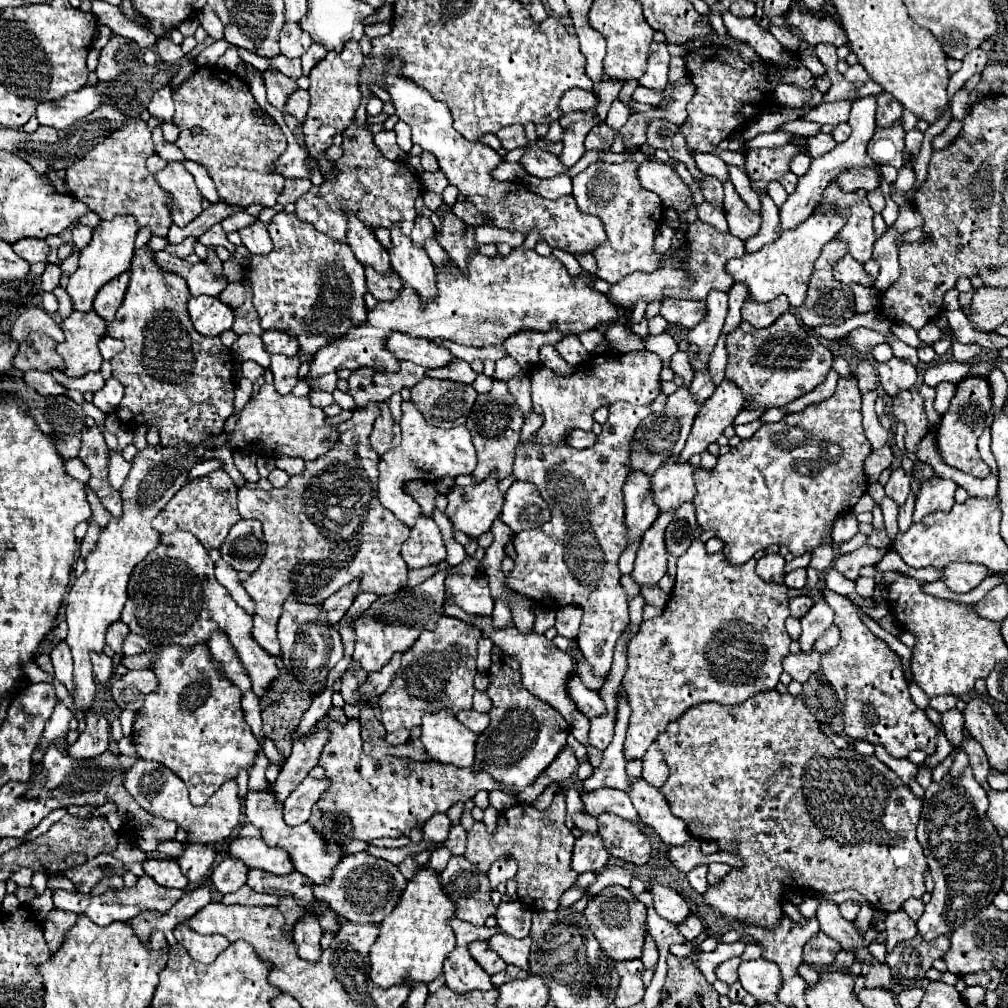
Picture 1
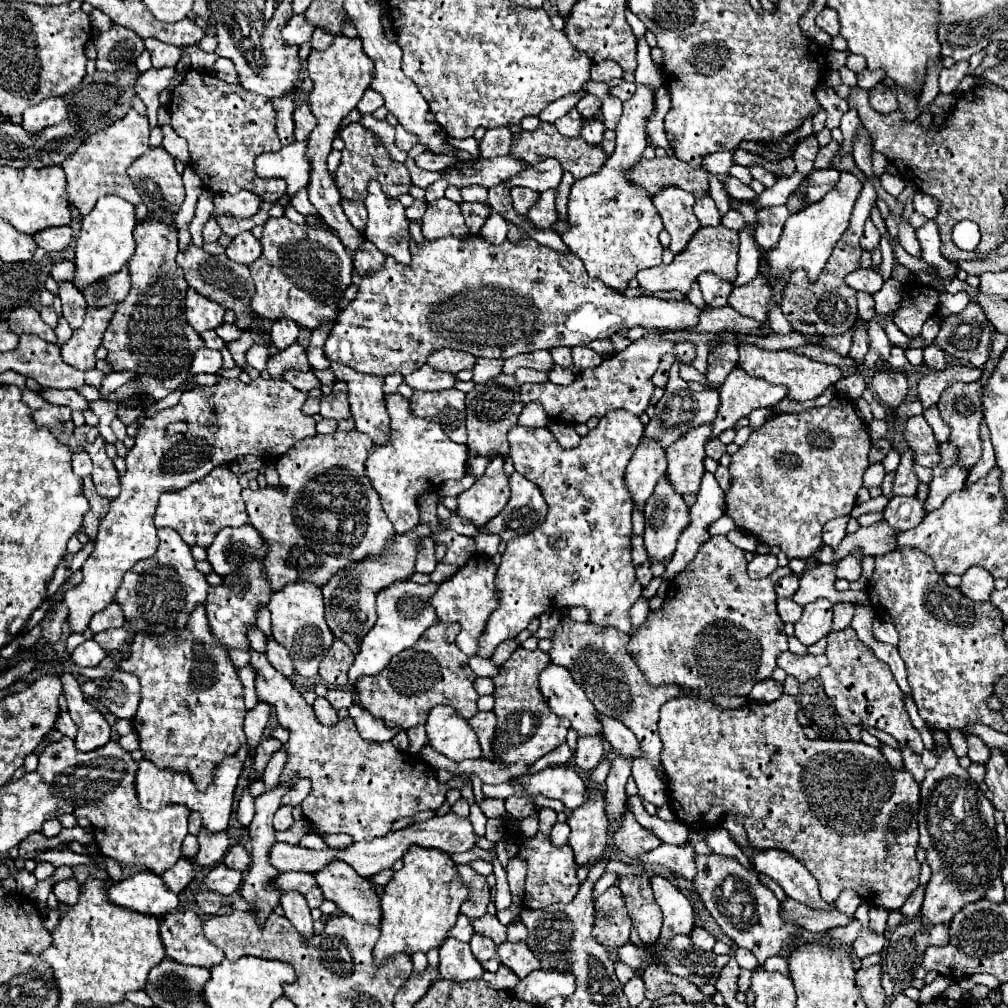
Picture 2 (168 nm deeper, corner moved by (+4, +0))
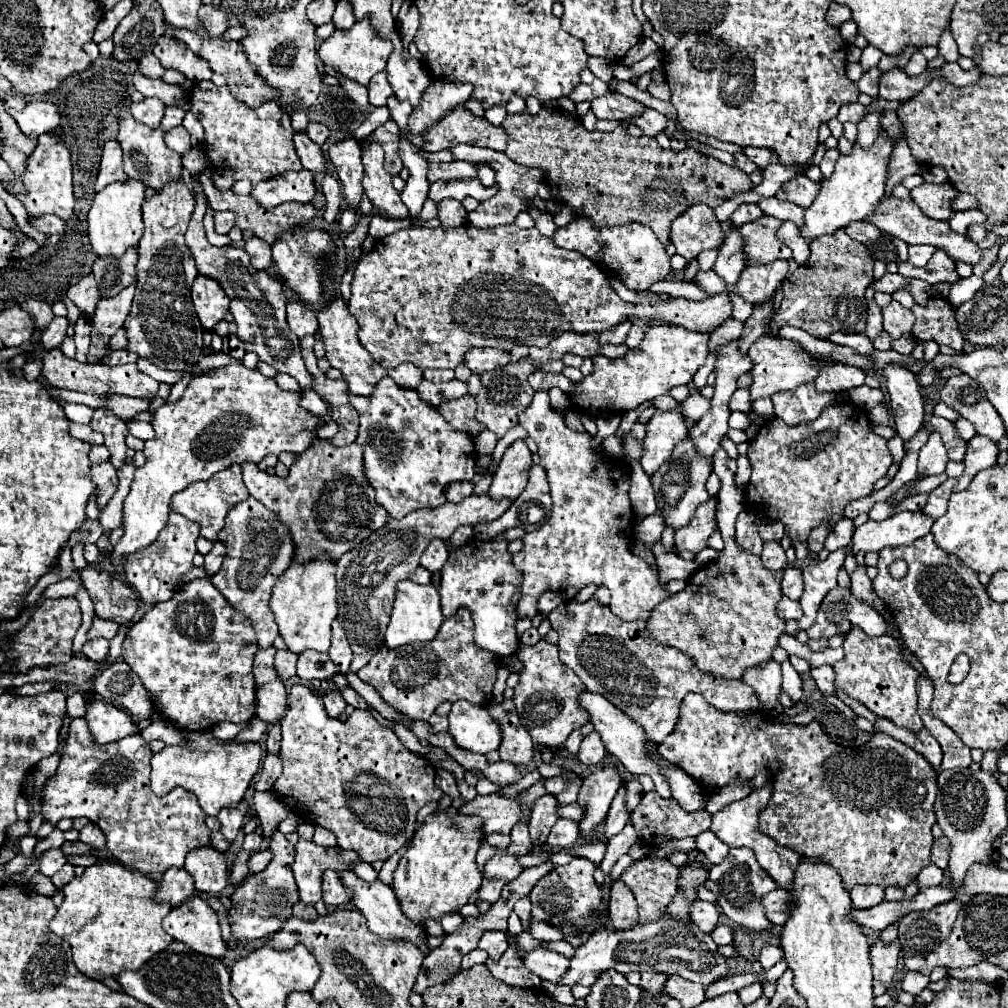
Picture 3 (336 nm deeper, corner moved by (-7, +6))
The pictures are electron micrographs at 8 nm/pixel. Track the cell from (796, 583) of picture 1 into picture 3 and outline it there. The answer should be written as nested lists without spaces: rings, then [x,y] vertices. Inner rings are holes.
[[[785,568],[781,590],[783,590],[785,596],[789,596],[793,600],[801,598],[801,594],[803,594],[803,578],[801,578],[799,568]]]

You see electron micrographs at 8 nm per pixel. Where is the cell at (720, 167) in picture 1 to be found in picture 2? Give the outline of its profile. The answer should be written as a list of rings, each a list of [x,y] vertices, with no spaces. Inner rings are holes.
[[[728,176],[726,178],[726,192],[732,196],[732,198],[738,198],[738,200],[748,200],[748,202],[754,202],[758,200],[758,194],[754,190],[750,190],[746,184],[740,184],[740,180]]]

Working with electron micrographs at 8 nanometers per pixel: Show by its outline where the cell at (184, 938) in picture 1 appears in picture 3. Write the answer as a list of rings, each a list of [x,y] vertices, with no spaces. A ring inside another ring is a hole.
[[[193,896],[185,900],[181,906],[175,906],[163,918],[163,928],[175,940],[187,944],[191,950],[199,954],[223,958],[229,950],[221,936],[217,914],[199,896]]]

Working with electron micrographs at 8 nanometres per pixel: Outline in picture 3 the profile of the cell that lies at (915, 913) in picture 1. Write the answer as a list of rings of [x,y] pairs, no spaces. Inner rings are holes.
[[[929,864],[927,868],[923,868],[919,872],[917,884],[919,884],[919,890],[925,890],[927,886],[939,886],[941,880],[943,880],[943,870],[937,868],[935,864]]]

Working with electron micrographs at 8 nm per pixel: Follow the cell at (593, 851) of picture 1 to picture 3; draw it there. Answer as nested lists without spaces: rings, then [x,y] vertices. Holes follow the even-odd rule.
[[[603,768],[587,778],[583,778],[577,804],[583,808],[583,818],[579,822],[583,838],[599,836],[599,828],[607,818],[613,796],[621,786],[621,776],[615,768]]]

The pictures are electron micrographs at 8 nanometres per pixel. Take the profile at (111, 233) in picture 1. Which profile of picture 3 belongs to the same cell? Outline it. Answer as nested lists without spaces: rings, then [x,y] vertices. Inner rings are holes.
[[[127,180],[109,184],[101,192],[95,194],[93,206],[87,214],[87,234],[93,252],[99,258],[119,258],[127,252],[127,248],[135,248],[143,236],[143,218],[141,218],[141,204],[145,200],[145,184],[139,180]]]

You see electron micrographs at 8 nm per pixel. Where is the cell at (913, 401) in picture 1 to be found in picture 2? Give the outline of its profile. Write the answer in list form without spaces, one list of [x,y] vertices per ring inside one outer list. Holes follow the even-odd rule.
[[[912,416],[906,424],[904,438],[916,452],[916,460],[924,468],[934,468],[940,464],[940,442],[934,438],[932,428],[924,416]]]

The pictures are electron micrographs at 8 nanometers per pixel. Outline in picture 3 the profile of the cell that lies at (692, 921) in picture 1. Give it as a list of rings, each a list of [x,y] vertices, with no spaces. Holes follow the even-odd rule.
[[[717,926],[711,932],[711,938],[715,940],[717,946],[725,946],[725,944],[731,944],[733,942],[733,932],[731,932],[729,926]]]

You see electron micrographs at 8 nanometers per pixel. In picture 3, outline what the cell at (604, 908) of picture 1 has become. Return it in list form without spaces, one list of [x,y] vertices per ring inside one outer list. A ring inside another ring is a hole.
[[[615,880],[609,892],[609,924],[613,930],[629,930],[639,924],[635,896],[621,880]]]

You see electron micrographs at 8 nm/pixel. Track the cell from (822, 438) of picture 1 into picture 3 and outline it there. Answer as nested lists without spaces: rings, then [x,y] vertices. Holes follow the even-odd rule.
[[[839,402],[823,410],[815,422],[801,422],[799,426],[787,426],[783,420],[773,418],[761,426],[759,434],[749,442],[747,458],[751,460],[753,474],[745,490],[749,508],[765,520],[779,520],[785,526],[791,542],[807,542],[811,532],[823,524],[829,528],[843,518],[849,500],[863,498],[873,492],[873,484],[887,474],[893,458],[887,450],[887,440],[879,438],[871,430],[869,416],[853,402]]]

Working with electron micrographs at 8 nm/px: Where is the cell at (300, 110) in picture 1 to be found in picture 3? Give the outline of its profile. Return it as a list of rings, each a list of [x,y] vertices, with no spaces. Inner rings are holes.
[[[311,120],[309,122],[309,126],[307,126],[307,134],[309,134],[309,138],[315,142],[315,144],[325,144],[325,140],[327,140],[327,136],[329,136],[329,128],[325,126],[325,124],[321,124],[321,122],[315,122],[315,120]]]

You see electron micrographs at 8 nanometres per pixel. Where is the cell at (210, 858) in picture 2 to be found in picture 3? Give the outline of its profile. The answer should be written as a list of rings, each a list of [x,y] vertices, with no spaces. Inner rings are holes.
[[[245,800],[239,802],[237,808],[223,808],[219,812],[219,816],[217,816],[219,822],[221,822],[221,828],[219,830],[221,830],[221,834],[225,836],[227,842],[233,842],[237,838],[241,826],[243,826],[245,812],[247,812],[247,802]]]

